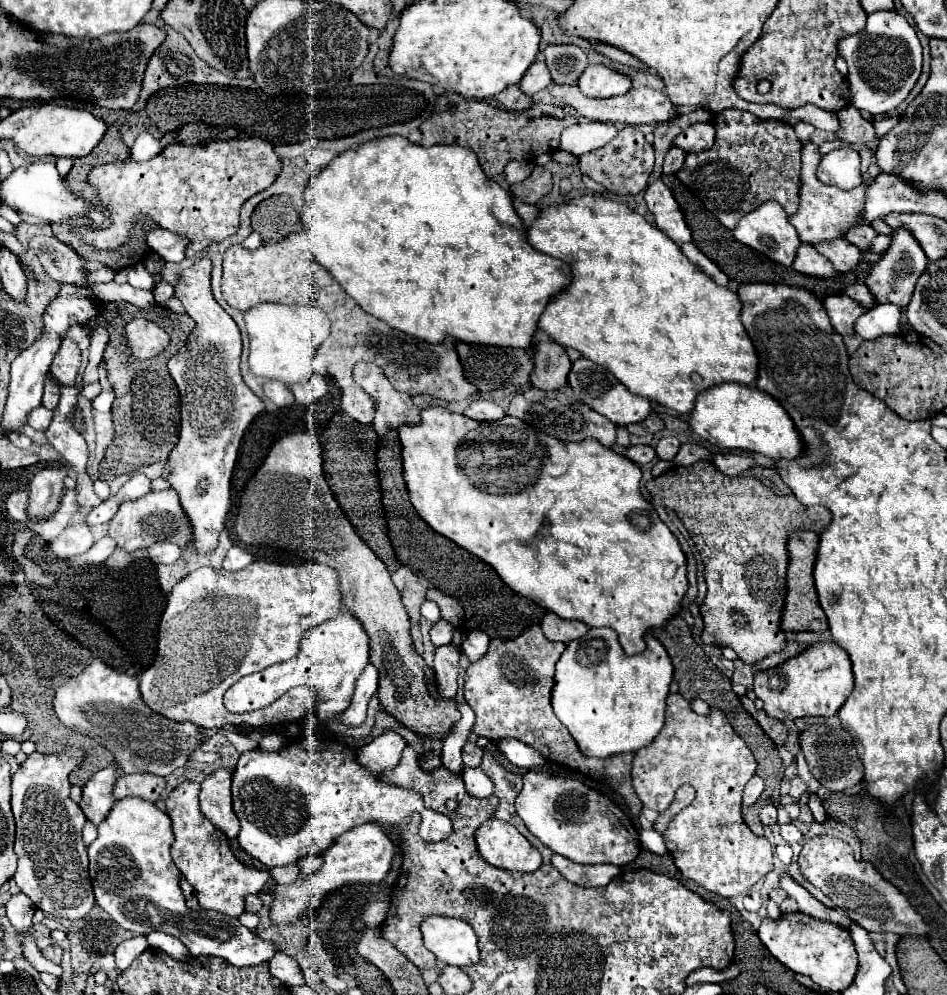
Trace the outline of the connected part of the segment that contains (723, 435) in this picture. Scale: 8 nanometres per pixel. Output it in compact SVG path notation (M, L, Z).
M718 384L702 392L690 414L690 428L710 444L764 454L772 460L794 460L802 456L802 436L794 428L790 414L766 392L742 384Z

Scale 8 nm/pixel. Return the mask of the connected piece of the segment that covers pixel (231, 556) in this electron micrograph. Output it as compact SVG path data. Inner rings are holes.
M232 546L222 562L222 568L226 570L242 570L246 568L250 562L254 562L254 556L250 552L246 552L244 548L240 546Z

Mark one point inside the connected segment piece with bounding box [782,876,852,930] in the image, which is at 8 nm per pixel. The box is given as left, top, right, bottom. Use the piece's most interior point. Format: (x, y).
(808, 904)

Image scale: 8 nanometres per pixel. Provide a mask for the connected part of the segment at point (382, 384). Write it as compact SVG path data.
M358 362L354 366L354 380L372 396L376 402L376 412L372 426L378 436L398 430L404 424L418 424L420 408L412 402L408 394L398 392L380 366L372 362Z

